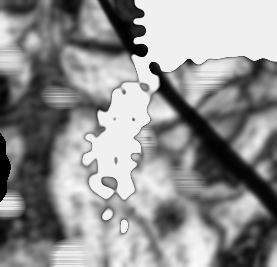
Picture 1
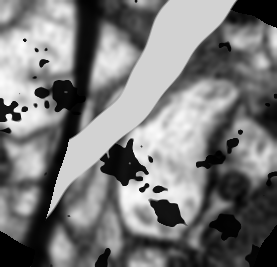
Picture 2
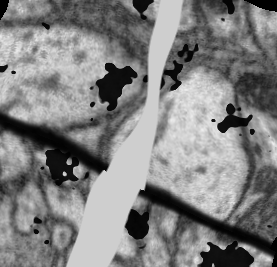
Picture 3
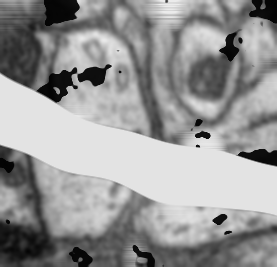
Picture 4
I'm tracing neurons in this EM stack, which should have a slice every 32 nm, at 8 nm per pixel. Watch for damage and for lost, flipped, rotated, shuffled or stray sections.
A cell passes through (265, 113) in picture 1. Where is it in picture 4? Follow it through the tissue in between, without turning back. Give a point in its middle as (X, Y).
(189, 2)

